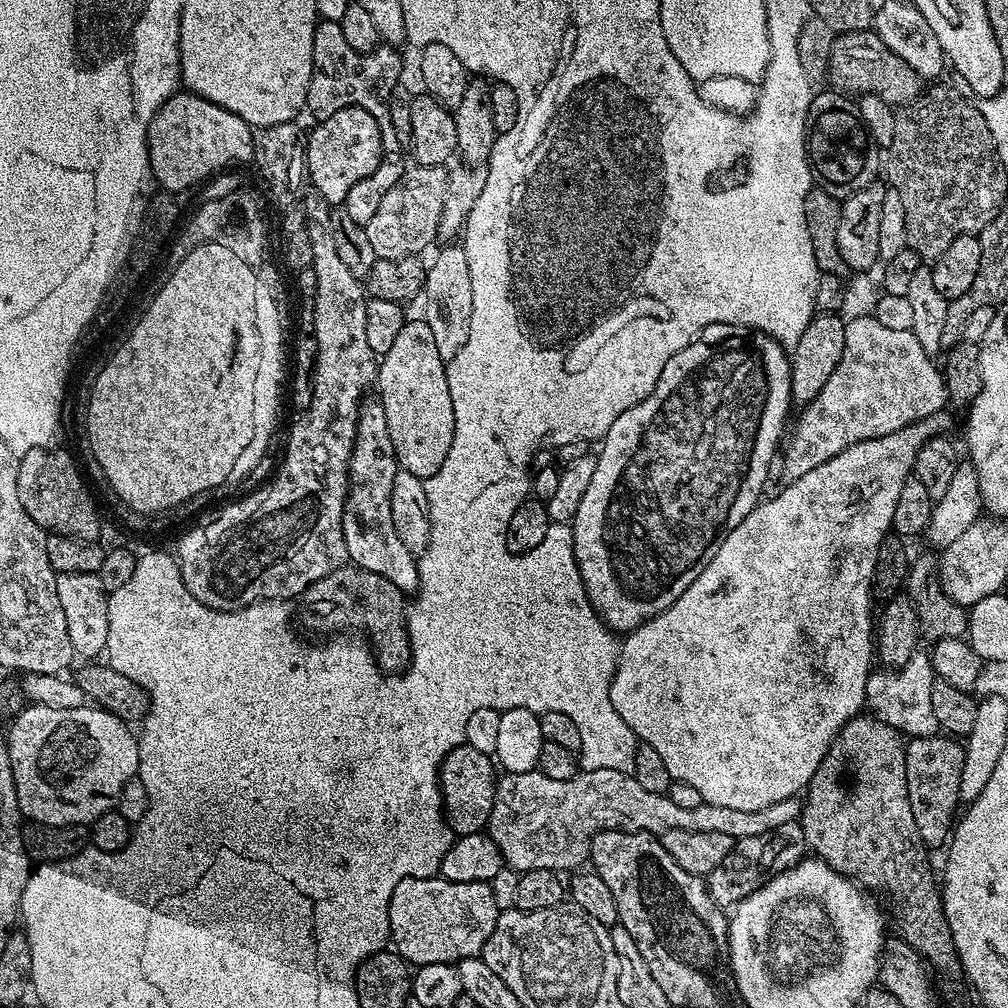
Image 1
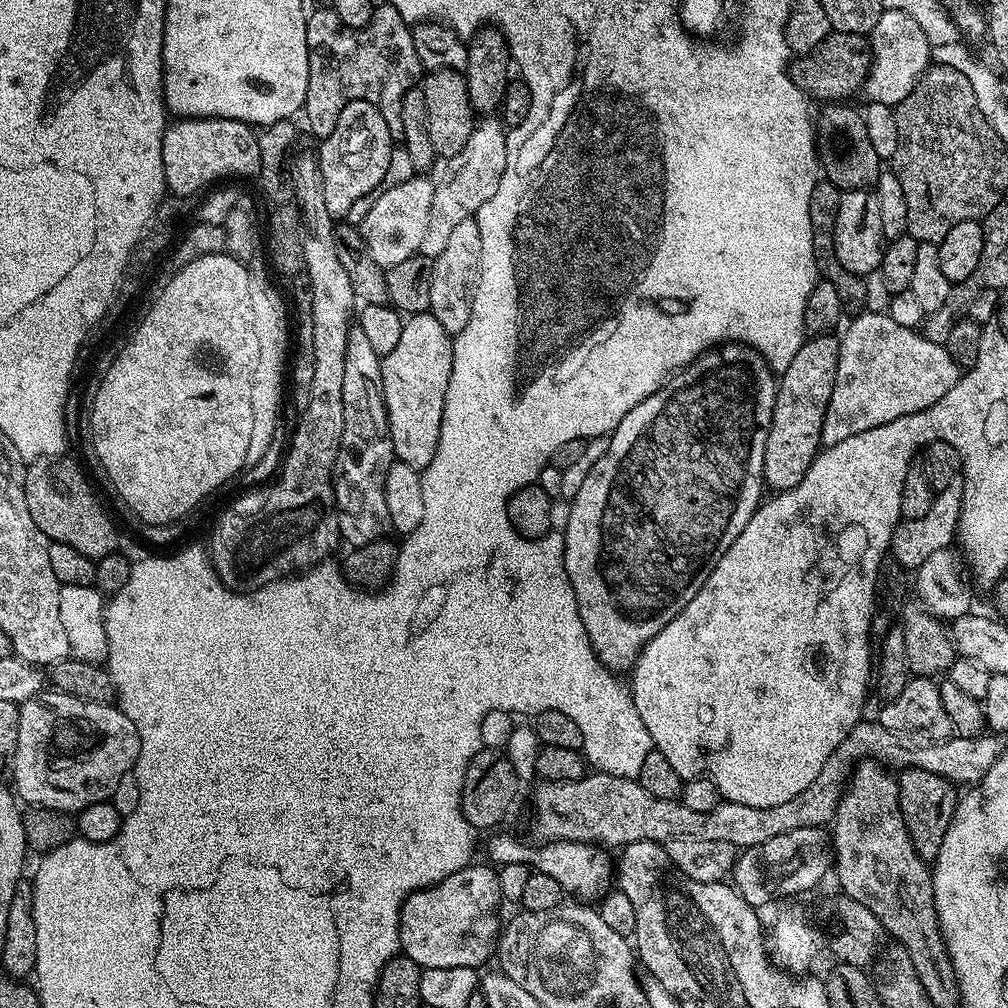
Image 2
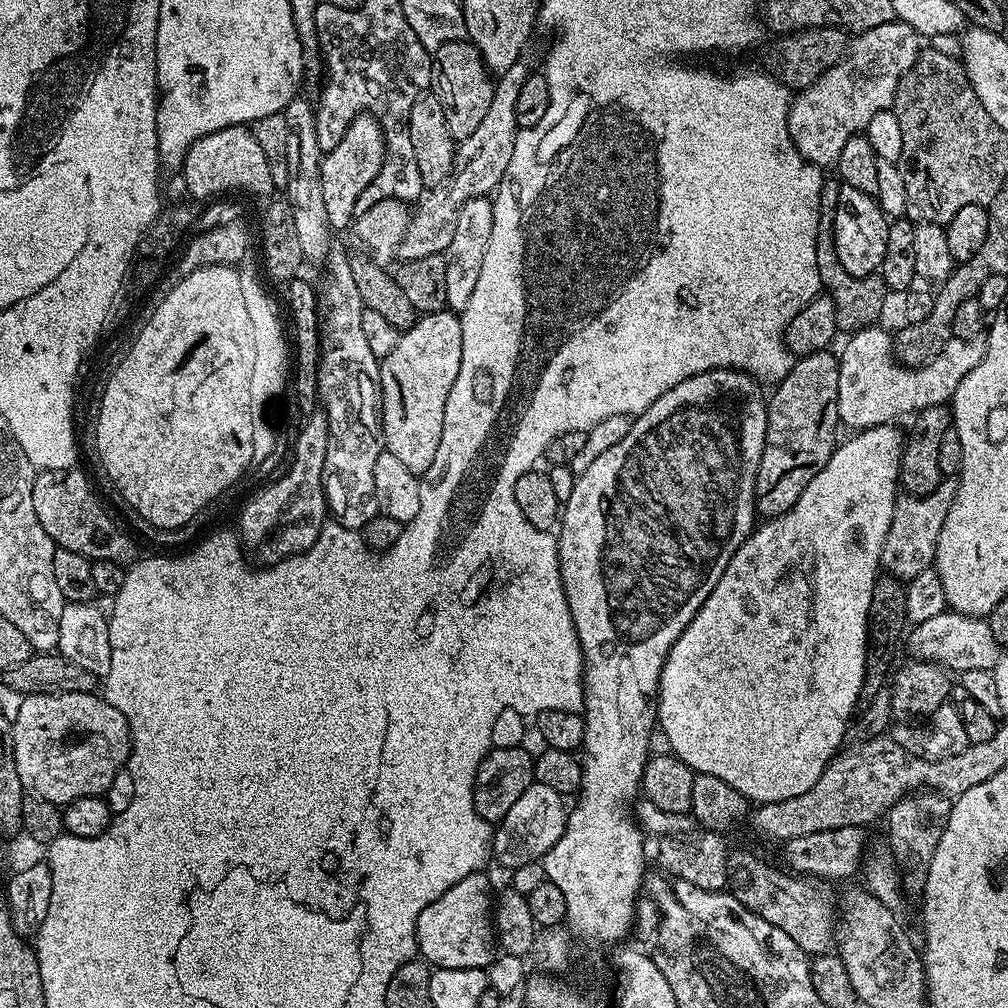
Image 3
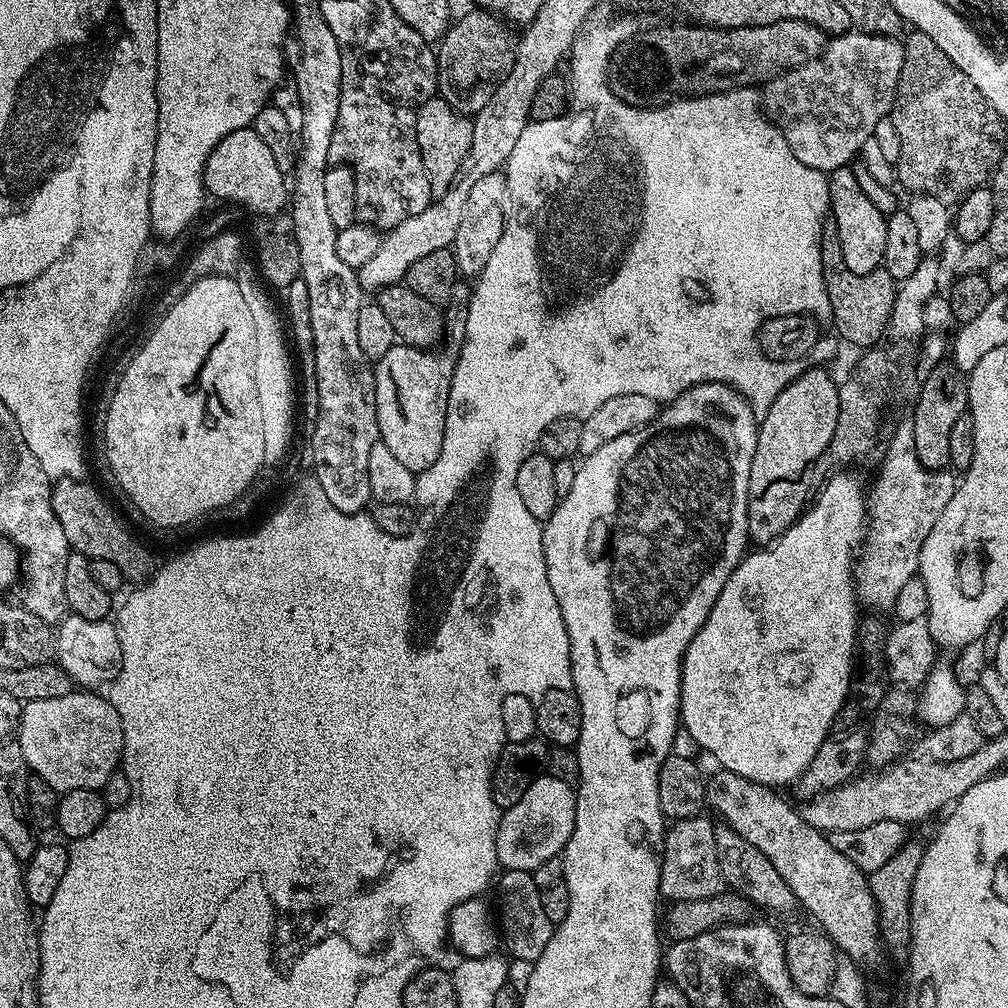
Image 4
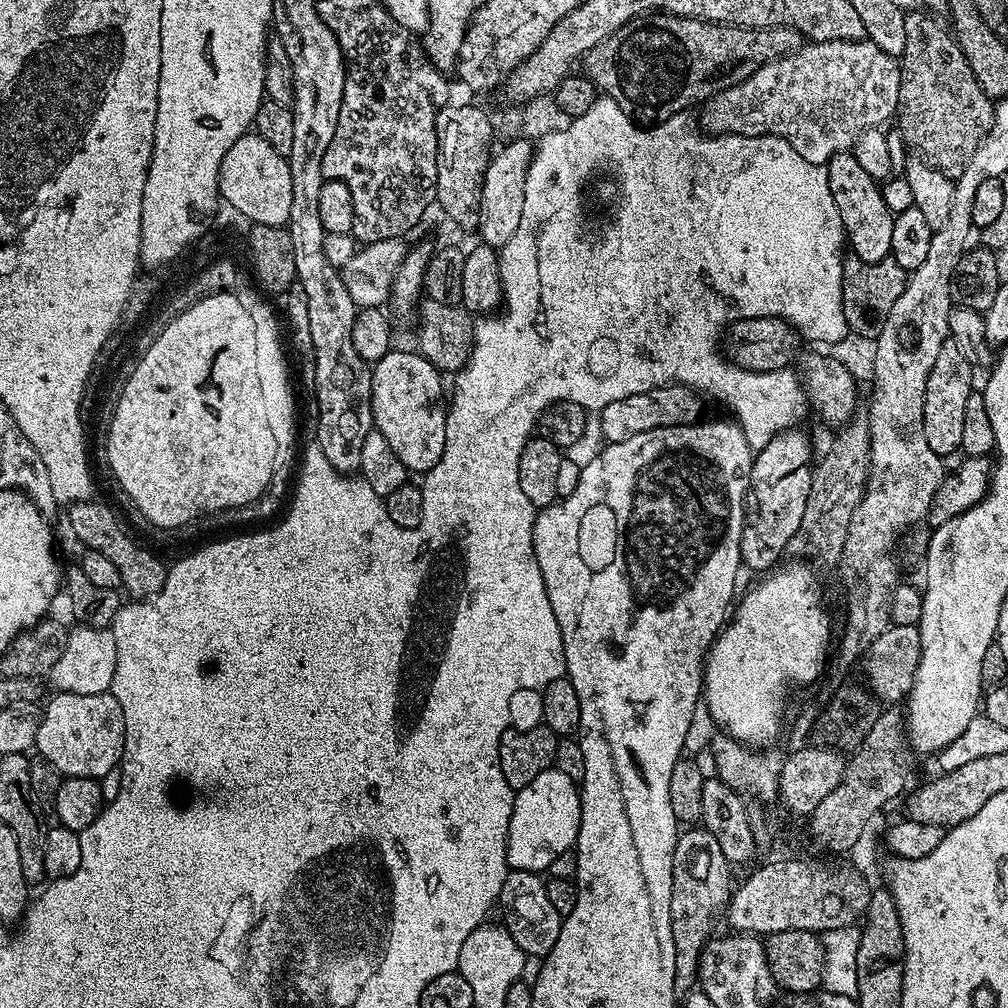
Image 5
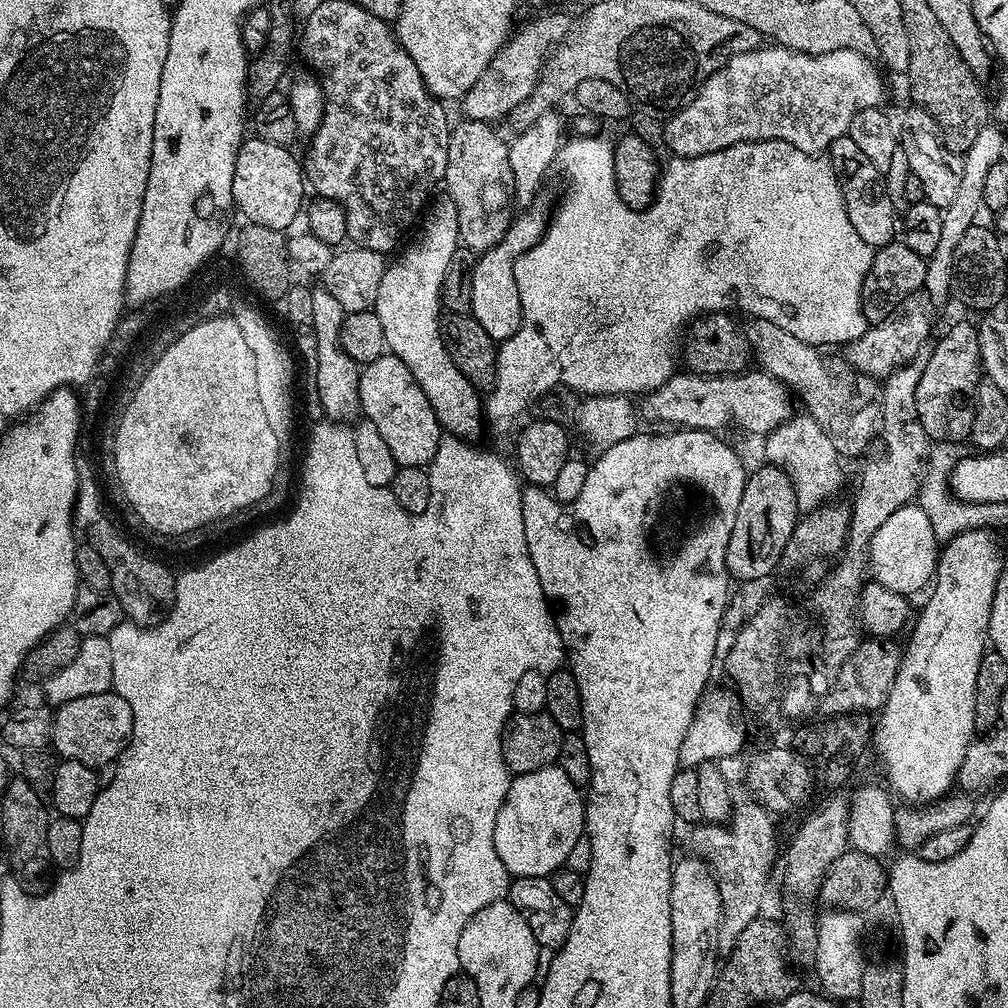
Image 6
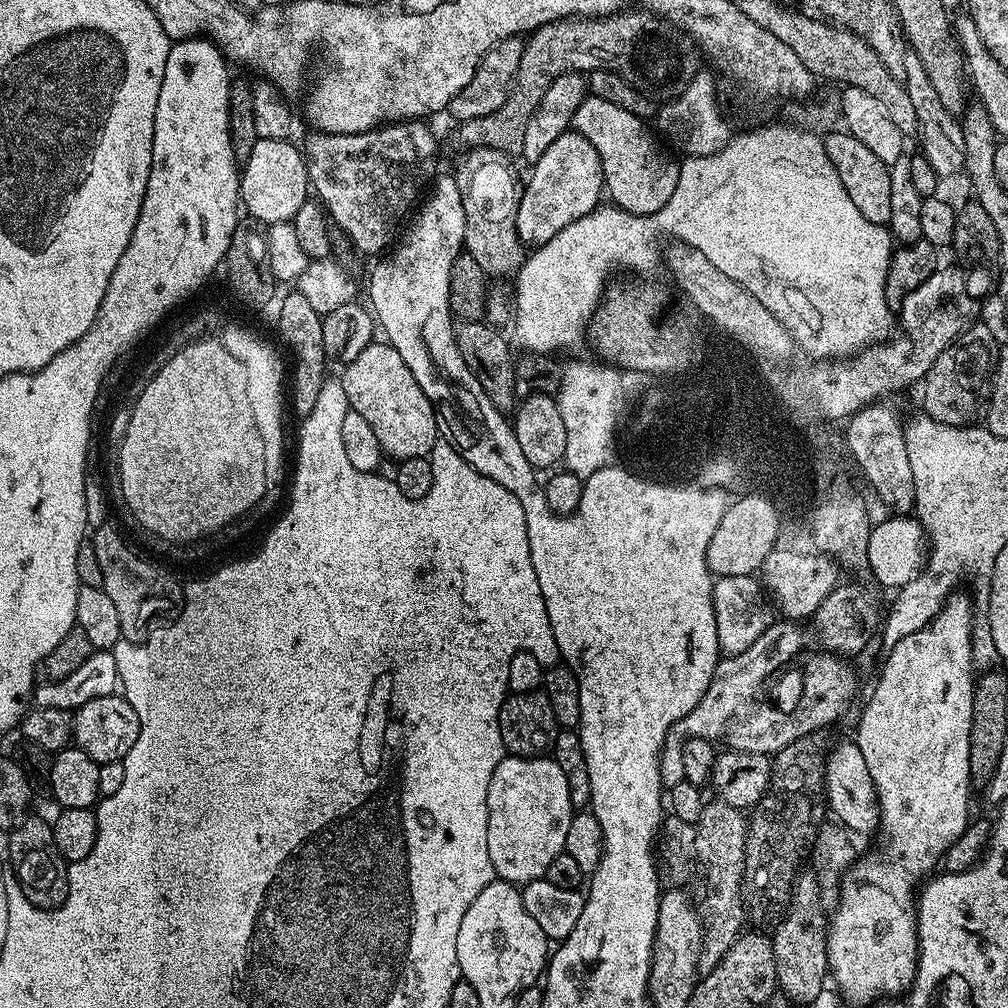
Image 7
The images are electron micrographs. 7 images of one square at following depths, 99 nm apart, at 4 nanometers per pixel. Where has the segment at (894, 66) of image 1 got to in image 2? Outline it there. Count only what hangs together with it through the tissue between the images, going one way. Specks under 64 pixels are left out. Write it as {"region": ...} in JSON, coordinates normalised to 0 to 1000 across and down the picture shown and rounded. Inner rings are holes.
{"region":[[[826,31],[804,54],[793,57],[788,63],[788,78],[792,86],[807,100],[837,101],[840,95],[852,92],[865,64],[865,46],[860,35]]]}

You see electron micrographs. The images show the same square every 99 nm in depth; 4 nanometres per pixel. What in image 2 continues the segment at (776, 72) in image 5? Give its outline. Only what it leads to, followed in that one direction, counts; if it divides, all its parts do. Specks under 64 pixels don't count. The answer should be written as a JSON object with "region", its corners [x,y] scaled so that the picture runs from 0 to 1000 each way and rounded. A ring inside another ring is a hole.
{"region":[[[886,8],[874,11],[871,22],[863,34],[863,43],[865,64],[857,79],[856,94],[861,94],[860,98],[867,103],[891,104],[895,101],[895,97],[899,97],[899,93],[903,93],[903,89],[907,89],[907,85],[917,76],[917,70],[925,63],[925,45],[922,44],[919,34],[915,34],[915,26],[911,26],[911,22],[903,18],[903,14],[895,14],[895,10]]]}

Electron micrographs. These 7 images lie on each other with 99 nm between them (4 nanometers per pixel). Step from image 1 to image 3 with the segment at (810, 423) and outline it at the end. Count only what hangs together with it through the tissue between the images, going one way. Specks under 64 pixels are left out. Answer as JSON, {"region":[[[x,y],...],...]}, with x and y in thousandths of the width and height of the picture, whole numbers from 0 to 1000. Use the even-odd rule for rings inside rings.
{"region":[[[873,324],[849,327],[840,334],[837,346],[831,349],[831,411],[834,422],[838,426],[845,425],[841,427],[884,421],[900,409],[912,411],[927,401],[939,402],[946,387],[950,387],[950,379],[954,379],[976,354],[975,336],[955,337],[945,333],[923,359],[913,365],[903,365],[889,356],[886,330]]]}

